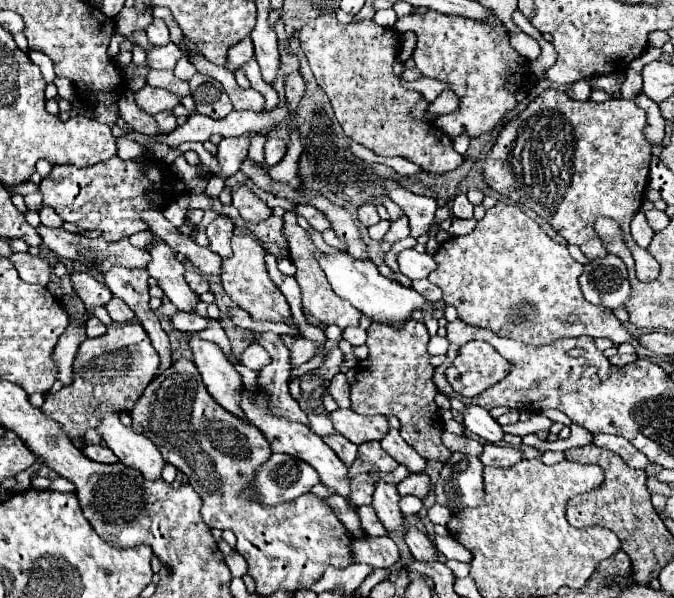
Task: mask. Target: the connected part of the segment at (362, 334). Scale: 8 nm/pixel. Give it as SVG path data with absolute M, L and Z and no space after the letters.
M360 326L358 328L346 328L342 332L342 338L348 340L352 346L362 346L366 342L366 330L362 330Z

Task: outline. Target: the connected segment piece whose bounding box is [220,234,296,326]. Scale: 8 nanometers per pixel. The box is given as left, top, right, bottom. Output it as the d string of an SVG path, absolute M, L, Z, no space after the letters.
M234 234L232 250L234 254L230 258L222 258L222 276L220 276L222 286L226 294L232 298L232 302L244 308L252 316L252 320L272 320L272 322L286 322L290 326L296 326L284 294L274 286L274 282L266 272L264 266L266 250L262 248L262 244L250 234Z

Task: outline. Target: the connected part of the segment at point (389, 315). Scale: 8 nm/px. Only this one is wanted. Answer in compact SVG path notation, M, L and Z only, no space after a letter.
M346 252L340 254L324 254L318 256L322 270L326 272L326 278L332 286L332 290L348 300L354 308L358 308L364 316L368 316L374 322L382 322L382 324L392 324L392 328L402 328L404 322L408 322L412 318L414 310L422 310L424 304L428 302L424 296L420 296L416 290L406 288L402 284L398 284L396 280L384 278L378 270L374 262L362 262L352 258Z

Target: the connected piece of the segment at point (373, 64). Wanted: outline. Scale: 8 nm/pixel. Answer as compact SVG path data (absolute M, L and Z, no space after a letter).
M324 12L318 18L312 18L302 30L300 30L300 44L308 58L308 64L312 68L312 74L318 82L318 86L326 92L330 98L330 104L334 108L336 120L344 128L344 134L352 140L360 142L362 146L370 148L374 154L380 156L402 156L410 162L418 164L422 170L432 174L444 174L462 164L462 156L454 150L452 138L446 136L436 124L428 120L414 120L412 110L422 100L422 94L410 88L404 88L400 84L400 78L394 74L392 66L394 60L400 54L400 34L394 28L382 28L374 20L360 20L354 24L342 24L336 18L336 12Z

